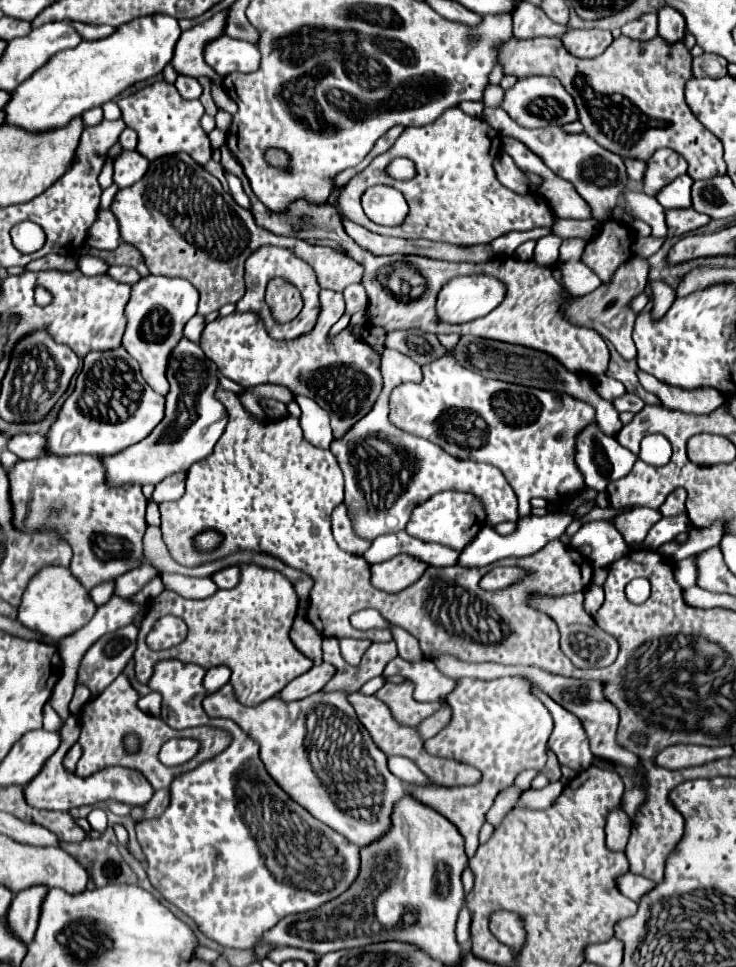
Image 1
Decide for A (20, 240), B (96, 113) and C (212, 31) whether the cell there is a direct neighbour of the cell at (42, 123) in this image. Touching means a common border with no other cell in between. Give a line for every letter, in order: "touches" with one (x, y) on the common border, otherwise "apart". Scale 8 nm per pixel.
A: apart
B: touches (90, 108)
C: touches (174, 46)

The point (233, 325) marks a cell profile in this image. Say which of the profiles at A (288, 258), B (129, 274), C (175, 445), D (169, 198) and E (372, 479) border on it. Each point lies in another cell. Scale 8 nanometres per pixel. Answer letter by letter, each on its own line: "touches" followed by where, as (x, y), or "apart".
A: touches (284, 339)
B: apart
C: touches (209, 357)
D: touches (331, 290)
E: touches (372, 404)

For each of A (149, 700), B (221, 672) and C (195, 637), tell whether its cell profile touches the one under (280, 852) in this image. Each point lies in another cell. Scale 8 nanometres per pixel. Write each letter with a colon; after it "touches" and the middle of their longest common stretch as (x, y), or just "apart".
A: touches (162, 700)
B: touches (202, 682)
C: touches (177, 660)

